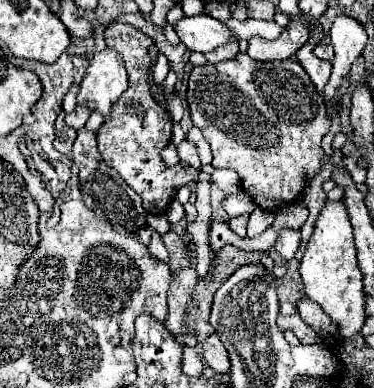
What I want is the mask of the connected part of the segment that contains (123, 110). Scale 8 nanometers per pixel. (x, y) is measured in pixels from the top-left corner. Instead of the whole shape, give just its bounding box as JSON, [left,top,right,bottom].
[98,22,200,214]

